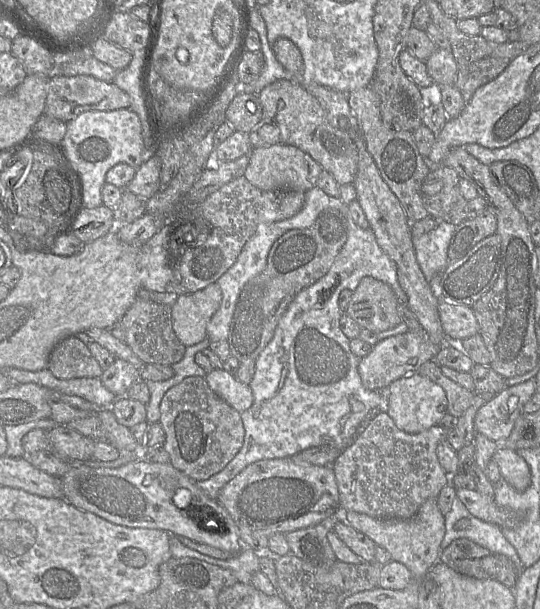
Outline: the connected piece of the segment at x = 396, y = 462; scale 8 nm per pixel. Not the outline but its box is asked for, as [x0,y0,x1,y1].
[331,411,450,519]

